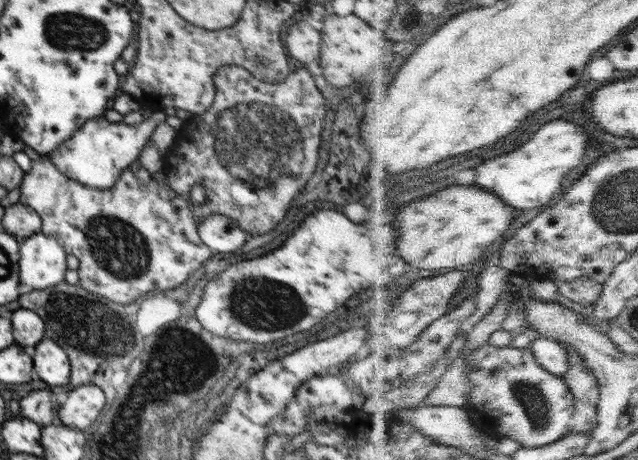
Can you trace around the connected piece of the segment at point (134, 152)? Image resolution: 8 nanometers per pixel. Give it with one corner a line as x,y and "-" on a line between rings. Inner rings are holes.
154,111
147,121
139,123
139,125
126,125
123,122
110,123
101,115
87,121
78,132
73,134
73,137
63,141
57,149
51,150
48,157
65,177
77,181
83,186
109,189
115,185
121,172
138,158
143,148
147,146
147,140
155,132
155,128
166,117
163,111

